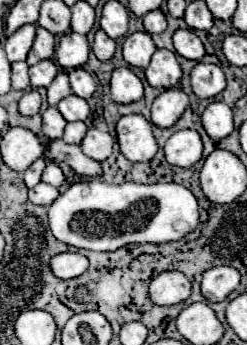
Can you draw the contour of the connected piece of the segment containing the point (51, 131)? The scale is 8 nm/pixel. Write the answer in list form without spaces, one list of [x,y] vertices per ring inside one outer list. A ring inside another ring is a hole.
[[[48,107],[42,113],[42,133],[48,139],[62,139],[64,127],[66,127],[66,121],[64,121],[64,117],[60,115],[60,111],[56,107]]]

